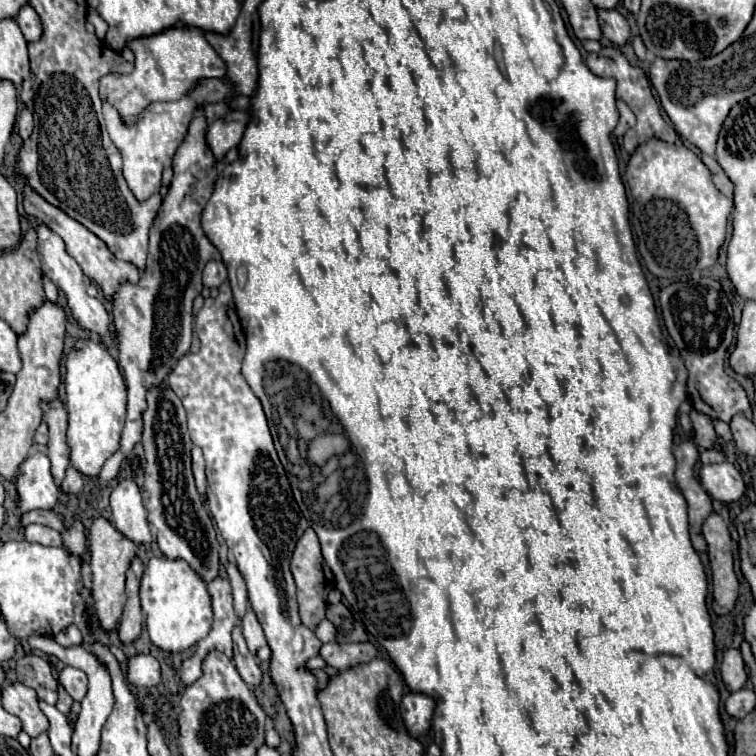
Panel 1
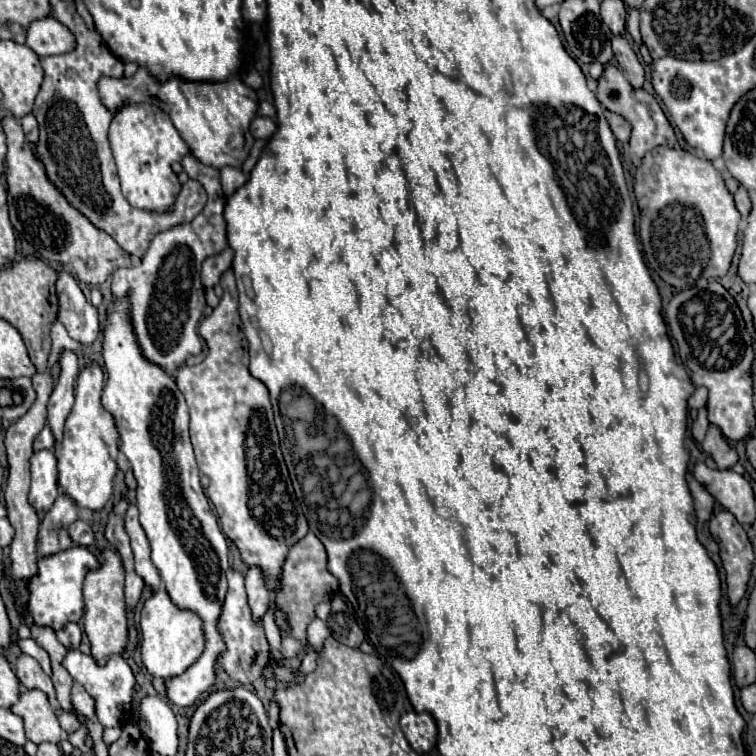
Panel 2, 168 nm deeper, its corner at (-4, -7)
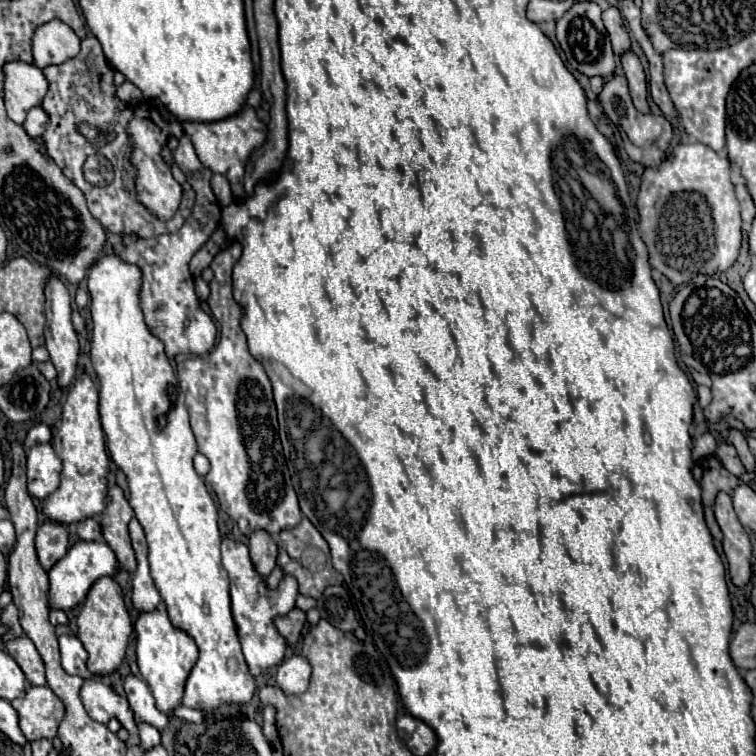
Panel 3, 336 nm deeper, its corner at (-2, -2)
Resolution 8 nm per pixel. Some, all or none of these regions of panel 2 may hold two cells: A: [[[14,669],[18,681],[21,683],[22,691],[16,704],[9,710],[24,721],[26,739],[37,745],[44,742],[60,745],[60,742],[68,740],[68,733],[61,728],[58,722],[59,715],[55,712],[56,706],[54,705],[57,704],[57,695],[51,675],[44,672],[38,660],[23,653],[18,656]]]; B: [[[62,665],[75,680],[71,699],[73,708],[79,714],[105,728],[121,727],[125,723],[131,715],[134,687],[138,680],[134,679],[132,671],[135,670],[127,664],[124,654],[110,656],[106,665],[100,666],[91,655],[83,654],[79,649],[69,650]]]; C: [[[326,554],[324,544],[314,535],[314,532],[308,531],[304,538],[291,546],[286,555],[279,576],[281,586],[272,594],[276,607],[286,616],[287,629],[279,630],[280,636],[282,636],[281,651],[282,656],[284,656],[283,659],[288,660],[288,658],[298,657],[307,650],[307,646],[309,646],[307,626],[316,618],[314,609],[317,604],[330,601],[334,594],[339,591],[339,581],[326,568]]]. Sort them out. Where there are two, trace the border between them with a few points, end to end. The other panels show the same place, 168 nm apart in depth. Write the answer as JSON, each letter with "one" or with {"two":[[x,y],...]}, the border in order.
{"A":{"two":[[22,689],[40,689],[54,704]]},"B":{"two":[[75,682],[78,682],[92,697],[97,720]]},"C":"one"}

